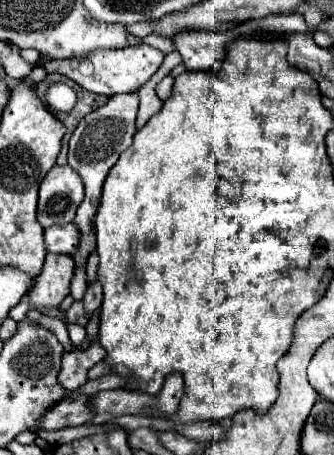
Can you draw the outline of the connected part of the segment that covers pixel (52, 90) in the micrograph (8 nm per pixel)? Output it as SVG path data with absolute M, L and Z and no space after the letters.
M55 82L47 88L45 92L45 102L57 110L57 112L71 112L75 108L75 102L77 102L77 96L73 92L73 88L69 88L67 84L63 82Z

